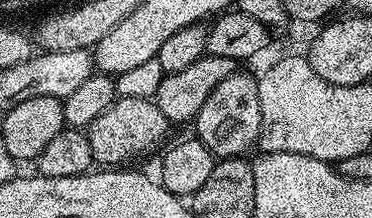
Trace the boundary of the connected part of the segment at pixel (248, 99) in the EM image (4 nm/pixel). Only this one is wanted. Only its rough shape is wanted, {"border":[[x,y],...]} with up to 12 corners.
{"border":[[256,74],[213,87],[193,122],[217,159],[256,148]]}

